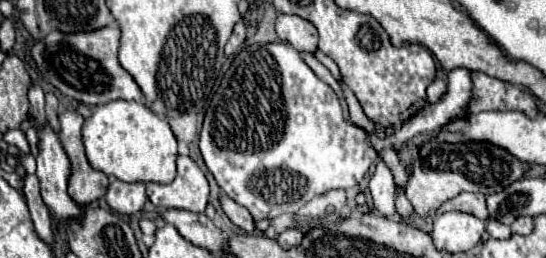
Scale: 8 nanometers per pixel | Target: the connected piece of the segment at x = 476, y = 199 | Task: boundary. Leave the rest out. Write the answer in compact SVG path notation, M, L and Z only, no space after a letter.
M460 193L456 199L452 201L446 201L436 215L444 213L444 211L468 211L472 215L476 215L478 219L482 221L488 221L490 219L490 213L486 209L486 195L482 193Z

